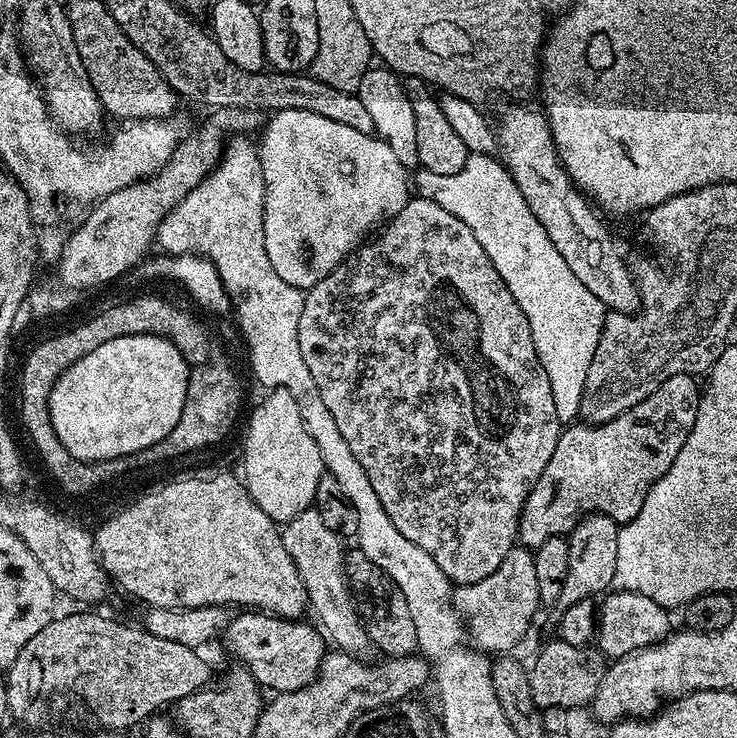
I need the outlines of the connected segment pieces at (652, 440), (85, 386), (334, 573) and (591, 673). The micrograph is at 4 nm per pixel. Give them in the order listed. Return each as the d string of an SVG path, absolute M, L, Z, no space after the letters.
M674 374L670 378L666 378L666 382L662 382L662 386L658 386L658 390L654 390L654 394L642 398L642 402L638 402L638 406L618 414L604 424L576 422L573 428L565 427L558 438L558 446L554 446L554 454L550 454L550 462L546 462L546 470L542 470L538 482L534 482L534 486L528 495L528 500L520 511L519 543L529 550L535 550L538 546L542 546L542 542L546 542L546 538L554 538L555 536L567 537L568 533L576 527L577 522L584 519L585 516L591 516L594 512L601 512L602 515L609 516L611 520L615 520L619 525L626 524L629 520L632 520L638 514L645 494L648 493L654 481L670 468L674 458L678 456L678 450L682 450L682 442L686 442L686 438L694 426L694 418L698 414L702 391L701 385L699 383L696 385L696 380L697 377L692 374Z
M147 332L137 336L119 336L110 342L102 342L102 346L98 346L98 350L90 350L90 354L78 358L78 362L71 364L56 379L50 390L50 398L48 399L50 422L54 426L54 434L58 434L58 442L62 442L62 446L66 446L66 450L70 450L70 454L74 454L74 458L89 462L93 460L113 460L119 456L129 456L135 452L147 453L148 448L154 447L155 444L156 447L163 445L164 439L174 430L174 426L178 426L178 422L182 418L182 410L188 393L190 365L184 360L181 349L181 345L179 343L176 345L176 342L173 342L169 337L153 336L152 333Z
M310 507L283 525L280 540L295 564L296 573L302 578L310 612L316 615L315 623L318 625L320 635L333 649L342 652L369 647L368 632L364 629L364 623L356 612L356 605L345 578L346 558L344 553L342 554L341 537L326 526L315 507Z
M553 638L536 656L536 661L528 668L530 694L534 696L537 708L543 710L550 706L575 710L591 705L598 686L604 677L606 657L592 646L568 645L566 641Z

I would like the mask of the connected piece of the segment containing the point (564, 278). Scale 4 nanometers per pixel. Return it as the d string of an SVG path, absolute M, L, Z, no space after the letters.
M474 152L468 155L456 174L434 174L434 170L421 167L417 167L415 171L415 195L442 206L442 210L450 210L454 218L466 222L466 226L474 230L474 238L482 242L482 250L486 250L490 262L494 262L494 270L498 270L502 282L510 290L510 294L514 294L518 306L522 306L522 314L526 314L530 322L536 353L546 370L546 378L550 378L554 406L567 410L571 404L572 407L579 405L594 350L598 350L598 338L606 315L604 304L598 302L598 298L594 298L594 294L590 294L590 290L586 290L586 286L582 286L578 278L574 278L570 266L566 266L562 254L554 250L554 242L550 242L546 230L542 230L542 222L534 218L530 206L526 206L526 198L522 198L518 186L499 159L493 155L483 156Z

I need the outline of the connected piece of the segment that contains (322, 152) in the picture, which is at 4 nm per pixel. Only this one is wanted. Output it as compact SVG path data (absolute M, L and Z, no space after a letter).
M298 109L277 111L271 118L273 120L264 128L264 137L258 140L262 178L264 179L264 245L270 266L274 266L274 274L278 274L278 278L282 278L282 282L286 282L290 286L307 290L313 288L322 278L326 278L326 274L330 274L330 270L338 267L354 249L365 243L369 234L375 233L377 229L387 224L398 214L398 210L402 210L402 206L406 206L406 202L410 198L410 176L409 173L408 176L404 173L407 172L406 165L400 161L396 151L375 134L360 133L348 125L340 125L336 121L319 117L318 114Z

